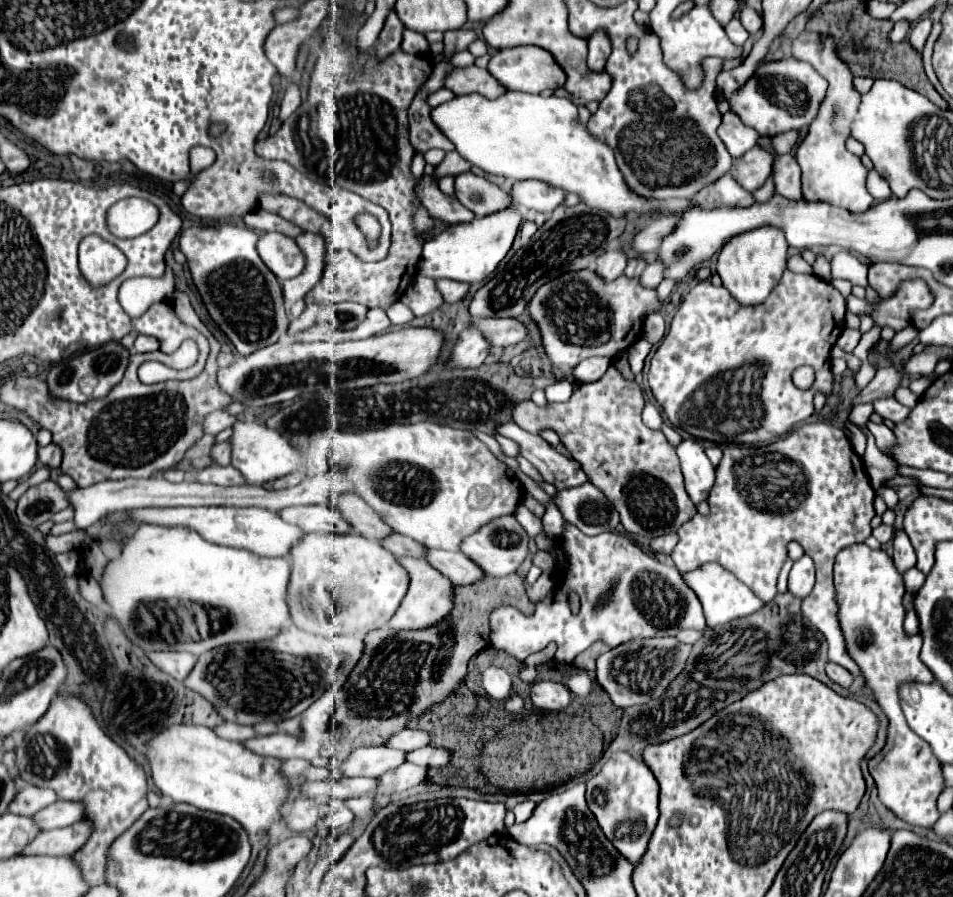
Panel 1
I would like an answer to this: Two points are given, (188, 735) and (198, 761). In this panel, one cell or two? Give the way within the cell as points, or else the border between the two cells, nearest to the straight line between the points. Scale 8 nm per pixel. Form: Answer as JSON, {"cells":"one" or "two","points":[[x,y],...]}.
{"cells":"one","points":[[195,748]]}

